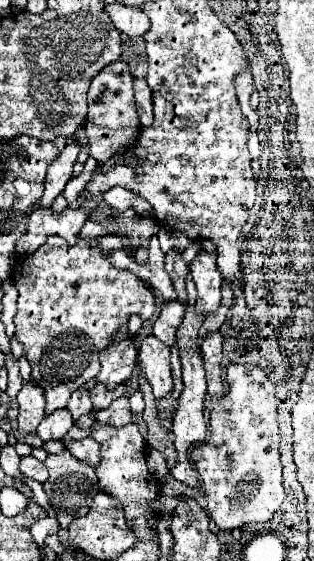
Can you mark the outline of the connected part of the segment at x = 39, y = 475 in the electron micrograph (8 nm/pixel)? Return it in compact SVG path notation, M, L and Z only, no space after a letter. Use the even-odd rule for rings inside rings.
M23 456L19 468L27 478L33 478L41 484L47 480L47 466L43 462L39 462L37 458L33 458L33 456Z

